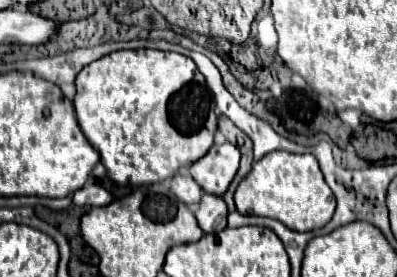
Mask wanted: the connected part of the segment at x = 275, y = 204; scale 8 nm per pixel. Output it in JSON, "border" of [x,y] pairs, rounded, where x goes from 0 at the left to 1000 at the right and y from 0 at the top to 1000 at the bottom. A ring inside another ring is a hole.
{"border":[[[688,545],[657,581],[637,588],[632,625],[602,661],[592,690],[592,740],[612,776],[683,783],[738,834],[788,834],[809,827],[839,783],[844,711],[814,646],[793,560]]]}

